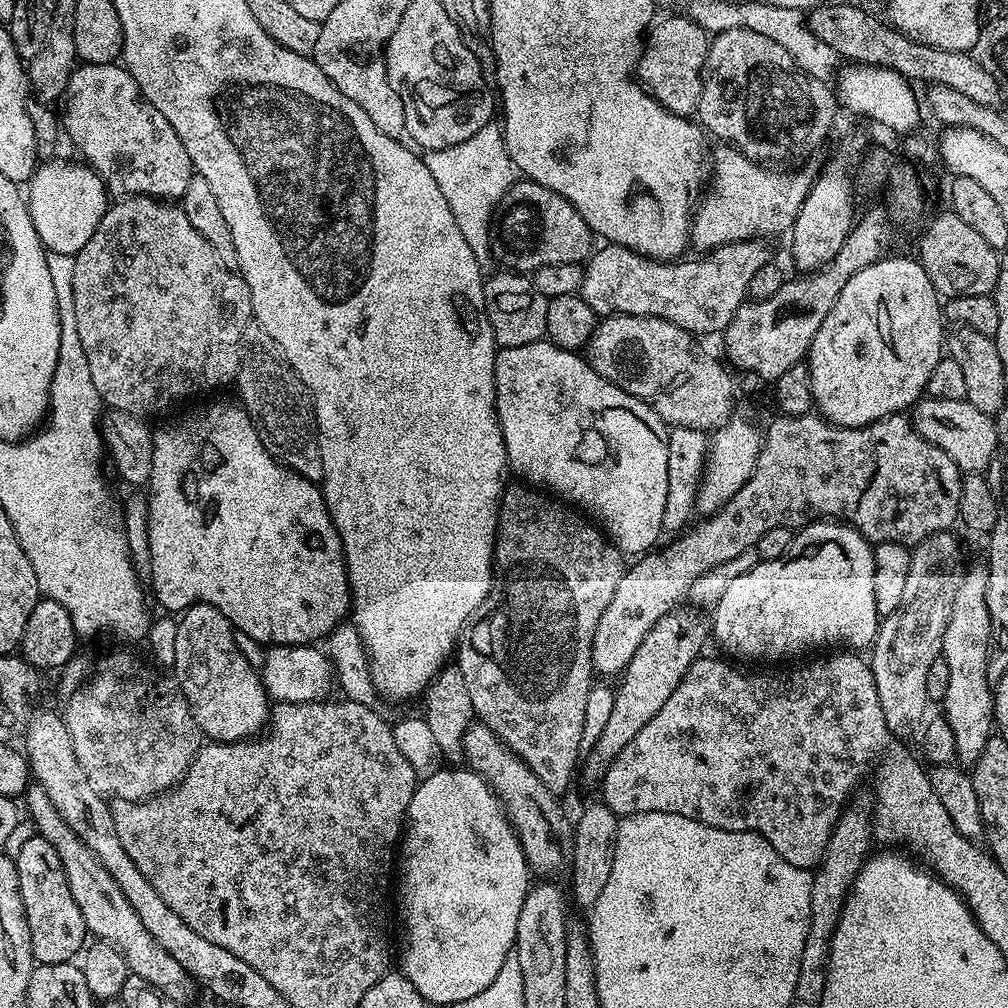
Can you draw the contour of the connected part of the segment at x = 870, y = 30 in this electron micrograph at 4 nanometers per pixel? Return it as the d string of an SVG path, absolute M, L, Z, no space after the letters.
M825 2L822 6L811 9L806 16L808 29L826 46L830 46L836 55L848 62L863 64L878 64L882 68L893 68L900 72L909 82L925 80L925 85L941 84L958 90L958 94L966 94L982 106L997 107L1002 97L998 82L986 70L982 70L975 55L967 52L951 52L938 50L934 46L926 46L902 35L895 28L889 26L883 19L867 16L856 4L832 4Z

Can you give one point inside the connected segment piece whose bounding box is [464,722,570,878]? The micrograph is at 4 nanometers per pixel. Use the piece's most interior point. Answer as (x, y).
(544, 833)

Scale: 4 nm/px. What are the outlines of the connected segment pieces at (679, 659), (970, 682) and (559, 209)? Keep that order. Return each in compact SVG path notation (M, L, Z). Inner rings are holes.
M677 607L675 610L666 613L654 626L650 626L650 634L642 638L642 646L634 650L634 658L625 666L622 675L619 677L620 689L612 700L612 709L592 744L592 753L585 755L582 760L582 776L588 784L599 785L604 779L606 770L618 754L662 710L662 705L670 694L678 686L681 678L688 673L688 667L701 655L704 643L710 640L710 620L707 615L693 610L691 607ZM696 611L696 612L691 612ZM704 615L704 616L699 616Z
M969 567L956 592L956 601L944 635L942 659L950 666L950 683L942 701L942 719L954 734L956 760L971 766L986 750L986 742L994 735L994 686L988 681L988 654L992 646L992 627L986 606L988 573L983 567Z
M527 178L517 179L506 190L492 217L492 259L505 269L531 274L542 266L578 264L594 251L594 233L578 210L554 190Z

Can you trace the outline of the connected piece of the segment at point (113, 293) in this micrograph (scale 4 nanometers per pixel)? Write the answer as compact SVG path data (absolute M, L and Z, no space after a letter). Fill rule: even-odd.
M125 196L117 199L106 210L106 214L102 218L102 222L98 222L98 230L94 230L94 234L90 234L90 242L86 242L86 246L82 246L82 250L78 250L75 255L74 262L74 315L76 325L78 326L78 339L82 342L82 350L86 350L86 362L90 366L90 375L94 377L94 386L98 390L101 401L109 409L117 408L118 410L126 410L130 414L141 418L148 418L151 412L160 412L163 408L168 408L171 404L176 404L179 400L184 400L187 396L196 396L199 392L212 392L215 388L224 388L233 383L236 379L236 372L240 369L242 359L242 351L240 352L240 343L244 340L244 331L248 328L248 320L253 319L252 315L252 295L250 294L250 286L240 275L239 271L224 268L218 262L218 258L214 254L214 250L210 250L210 242L206 242L206 238L202 238L202 234L198 234L198 230L194 230L194 226L190 223L190 218L186 218L183 208L172 202L155 200L152 196Z

